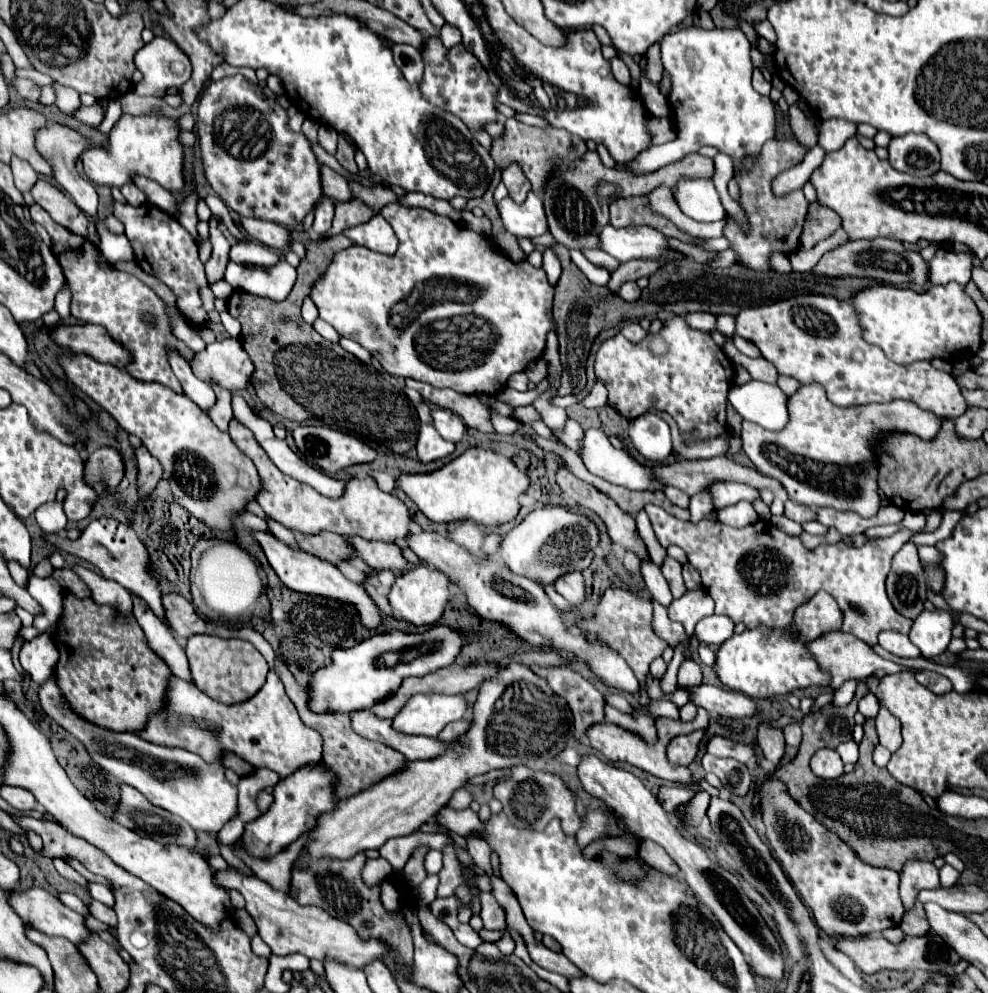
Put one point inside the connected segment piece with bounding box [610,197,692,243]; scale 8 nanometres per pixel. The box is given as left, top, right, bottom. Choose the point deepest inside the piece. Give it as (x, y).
(623, 212)

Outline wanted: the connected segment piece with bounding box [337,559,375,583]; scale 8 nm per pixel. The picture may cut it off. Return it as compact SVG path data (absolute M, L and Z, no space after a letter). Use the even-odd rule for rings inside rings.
M358 559L358 561L360 561L360 565L358 565L358 567L354 567L354 565L350 565L350 563L346 563L346 560L343 560L338 563L337 568L346 578L356 583L360 583L362 580L362 573L375 573L370 569L370 567L363 563L361 559Z

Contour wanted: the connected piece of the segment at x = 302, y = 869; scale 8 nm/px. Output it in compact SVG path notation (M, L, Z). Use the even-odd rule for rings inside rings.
M306 849L298 853L298 859L292 865L292 879L288 895L294 897L300 905L314 905L330 915L336 915L338 919L344 919L350 923L360 937L388 937L390 945L396 945L404 957L412 957L412 933L404 919L402 909L388 911L380 901L380 883L378 885L366 885L362 879L362 867L366 863L366 855L358 853L356 857L348 861L340 859L310 859Z

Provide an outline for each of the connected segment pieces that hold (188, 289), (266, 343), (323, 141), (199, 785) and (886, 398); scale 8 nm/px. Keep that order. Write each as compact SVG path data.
M114 201L114 217L124 225L124 233L130 239L138 267L148 275L158 277L164 285L172 289L172 293L176 295L176 307L182 311L184 319L190 325L194 325L196 329L210 327L208 313L202 309L200 301L200 289L206 287L208 281L204 263L198 259L198 245L194 237L172 215L168 215L152 203L132 207L130 203L124 205Z
M346 235L324 241L312 239L306 257L300 261L296 285L286 301L274 303L250 293L234 291L228 299L228 313L242 323L242 347L254 365L252 387L270 411L292 421L318 419L324 425L332 429L338 427L362 441L386 443L388 449L402 455L416 445L420 427L416 409L402 393L402 385L394 375L386 373L376 359L370 363L356 359L338 343L320 337L314 327L306 325L300 317L302 301L310 295L312 285L326 273L332 257L350 245L352 241Z
M322 125L322 127L320 127L320 131L318 131L318 141L320 141L320 145L322 145L330 155L334 155L334 153L336 153L338 133L336 133L334 129L328 129L326 125Z
M50 675L48 681L40 685L38 701L48 717L72 733L80 743L84 743L92 761L100 769L116 777L120 783L136 787L152 805L182 817L196 831L220 831L224 823L236 815L238 789L228 783L220 765L204 765L200 757L184 749L164 749L162 745L152 745L134 733L116 733L86 721L68 705L66 697L56 685L54 675Z
M798 295L784 301L776 301L772 305L760 309L742 309L736 317L736 335L752 341L764 359L768 359L780 375L788 375L798 379L800 383L820 383L826 391L826 397L838 407L854 407L868 403L890 403L896 399L906 399L916 403L920 409L936 413L936 417L956 419L968 407L960 387L952 379L950 373L934 369L928 361L918 361L912 365L896 365L884 357L884 351L876 349L862 339L860 325L856 321L856 313L850 303L838 301L836 297L824 295Z

